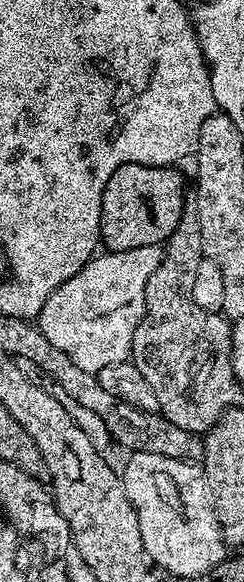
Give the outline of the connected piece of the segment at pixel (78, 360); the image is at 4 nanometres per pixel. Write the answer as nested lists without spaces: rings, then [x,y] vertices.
[[[161,245],[138,246],[138,250],[122,250],[121,252],[105,251],[88,261],[74,278],[62,282],[46,298],[38,317],[38,326],[42,334],[70,362],[82,366],[82,370],[98,373],[102,366],[110,366],[114,362],[128,360],[132,355],[132,343],[134,342],[134,330],[138,330],[138,322],[144,317],[146,306],[146,282],[150,282],[150,274],[158,270],[162,255]]]

